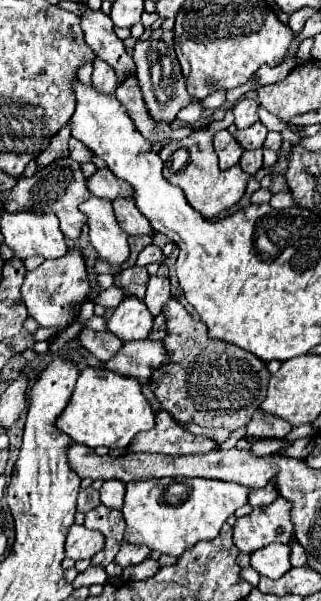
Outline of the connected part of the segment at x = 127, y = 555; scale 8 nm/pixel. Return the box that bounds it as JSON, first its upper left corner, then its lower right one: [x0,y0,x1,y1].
[114,542,150,568]

